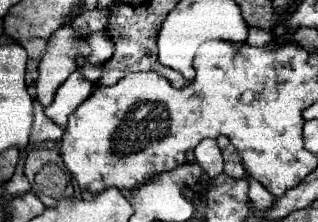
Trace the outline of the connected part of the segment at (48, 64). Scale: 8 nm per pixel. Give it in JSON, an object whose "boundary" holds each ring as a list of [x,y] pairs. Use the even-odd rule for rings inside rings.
{"boundary":[[[62,26],[52,36],[52,42],[46,44],[44,56],[38,64],[38,80],[36,80],[36,100],[42,108],[50,106],[60,84],[78,68],[78,58],[90,56],[90,46],[84,38],[80,38],[72,26]]]}

